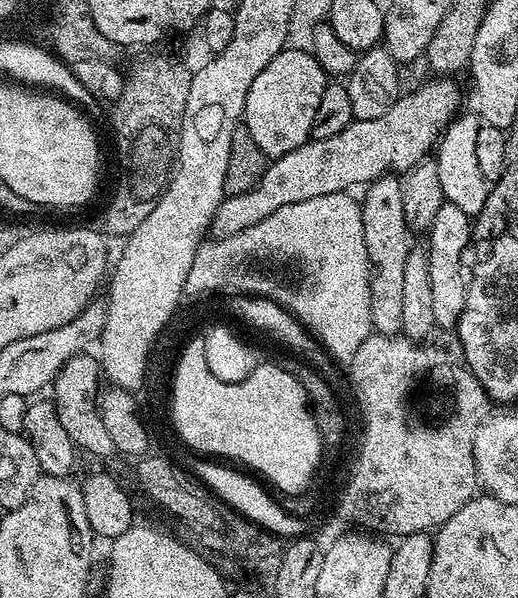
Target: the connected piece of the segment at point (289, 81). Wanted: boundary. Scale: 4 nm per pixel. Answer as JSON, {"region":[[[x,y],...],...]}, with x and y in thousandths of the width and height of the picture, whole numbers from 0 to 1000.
{"region":[[[589,80],[541,84],[531,100],[523,100],[523,107],[515,107],[515,114],[508,114],[492,134],[485,134],[469,209],[481,216],[485,234],[500,241],[514,266],[546,261],[598,236],[600,207],[608,201],[629,135],[631,125],[616,100],[608,100],[608,94]]]}

